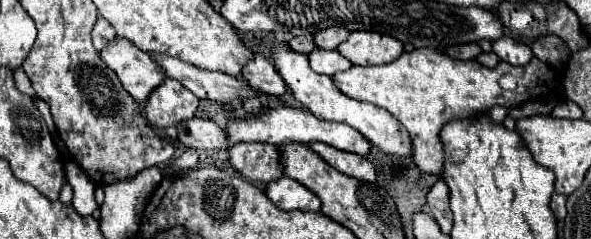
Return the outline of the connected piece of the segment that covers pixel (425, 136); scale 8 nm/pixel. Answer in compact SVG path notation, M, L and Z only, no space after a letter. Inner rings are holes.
M430 48L404 52L394 62L382 66L352 66L346 72L338 72L332 80L336 88L348 98L382 106L392 116L396 116L410 134L412 152L418 168L426 174L442 174L444 148L440 140L440 130L450 120L474 120L486 116L492 106L512 108L538 96L564 94L558 72L538 58L532 58L532 62L526 66L510 66L506 62L500 62L496 68L486 68L476 60L454 60ZM504 74L516 76L516 90L506 92L500 88L498 78Z

